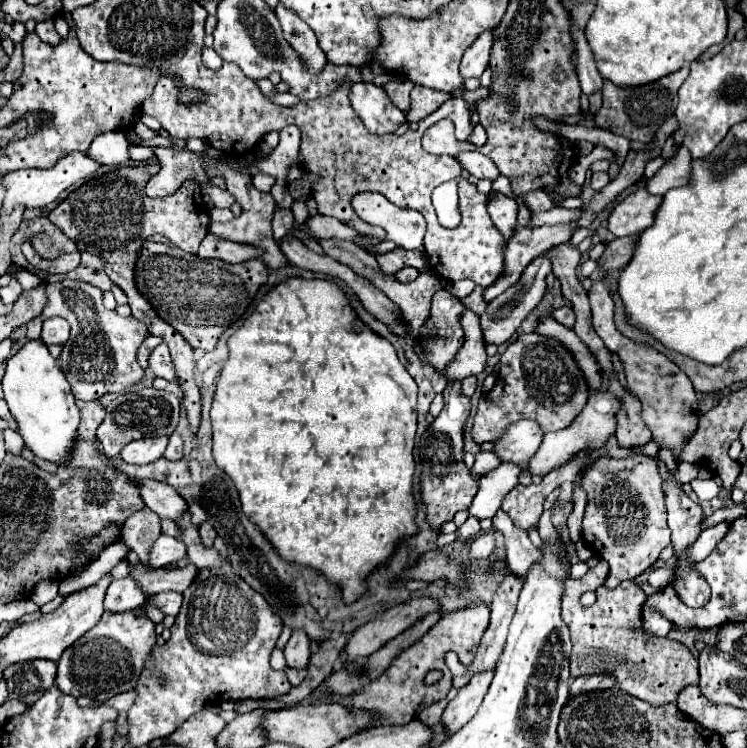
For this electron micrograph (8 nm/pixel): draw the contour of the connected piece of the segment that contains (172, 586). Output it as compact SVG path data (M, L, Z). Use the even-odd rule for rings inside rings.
M129 550L127 560L135 566L131 576L139 582L141 590L145 594L159 594L163 590L175 590L175 592L185 592L191 582L195 582L195 574L199 572L197 566L183 566L183 568L157 568L157 570L145 570L139 564L139 556Z

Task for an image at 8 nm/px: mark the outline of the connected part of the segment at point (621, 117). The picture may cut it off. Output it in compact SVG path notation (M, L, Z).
M689 66L659 78L657 82L649 82L643 86L633 86L633 88L619 88L613 82L603 82L603 106L595 114L595 124L611 130L617 136L625 136L629 140L637 142L651 142L657 128L675 112L675 106L679 102L679 86L685 82L689 74Z

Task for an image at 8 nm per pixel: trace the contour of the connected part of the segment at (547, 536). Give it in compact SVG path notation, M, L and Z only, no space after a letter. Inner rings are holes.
M545 510L539 518L539 534L543 540L557 540L559 539L559 532L555 530L555 526L551 524L551 512Z

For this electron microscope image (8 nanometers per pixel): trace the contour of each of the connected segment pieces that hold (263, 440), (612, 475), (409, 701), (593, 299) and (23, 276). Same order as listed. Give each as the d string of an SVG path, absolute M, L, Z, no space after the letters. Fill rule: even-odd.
M287 278L285 282L273 286L273 288L263 296L263 300L255 306L253 314L245 320L245 324L227 340L227 346L229 346L229 360L225 362L225 366L223 366L223 370L221 370L221 376L217 378L217 388L215 388L215 396L213 396L213 408L211 408L213 456L215 456L215 462L217 462L217 466L219 466L221 470L225 470L225 472L233 478L233 482L235 482L235 486L237 486L237 490L239 490L239 498L241 498L241 508L243 508L243 512L247 514L247 518L249 518L253 524L257 524L257 526L261 528L261 532L271 540L271 544L275 546L275 550L277 550L285 560L289 560L289 562L295 562L295 564L299 564L299 566L311 566L311 568L323 572L331 582L335 582L335 584L341 586L343 600L345 600L347 604L351 604L351 602L355 602L355 598L359 598L359 596L365 592L363 580L367 578L367 574L369 574L375 566L387 562L387 558L393 554L397 542L401 542L401 540L407 538L407 536L413 536L415 530L417 530L417 526L415 526L415 522L413 522L413 520L415 520L415 500L413 500L413 490L411 490L413 470L415 470L415 462L413 462L413 438L415 438L415 430L417 430L417 414L415 414L415 410L417 410L417 384L415 384L415 380L411 378L411 374L405 370L405 366L399 362L397 350L393 348L393 344L391 344L387 338L375 334L375 332L357 316L357 312L355 312L353 306L349 304L349 298L345 296L345 292L343 292L335 282L331 282L331 280L321 280L321 278L315 278L315 280Z
M635 454L625 460L599 458L585 470L583 488L587 490L589 506L583 518L583 540L595 546L597 554L611 566L605 586L615 588L623 580L633 580L647 570L669 544L661 482L657 462L645 454Z
M473 602L471 606L465 606L461 610L447 612L445 618L441 618L419 642L403 650L395 662L377 678L371 680L369 686L365 686L363 692L355 694L351 700L353 708L365 708L365 710L375 710L379 712L379 720L371 726L379 724L407 724L409 720L415 720L421 710L429 708L431 704L447 698L447 692L451 688L451 672L445 664L445 654L447 652L457 652L459 660L463 666L469 666L471 660L475 658L479 638L489 626L489 606L485 602ZM429 670L441 670L443 678L435 686L425 686L425 674Z
M601 280L593 282L589 288L589 302L591 302L591 314L593 314L593 328L605 342L605 346L611 352L617 352L623 366L625 366L625 378L629 390L641 400L641 414L643 422L647 422L647 428L653 432L653 442L659 448L667 448L673 452L675 464L679 464L679 454L683 452L683 446L689 442L689 438L697 430L697 420L699 420L699 406L697 406L697 396L693 390L691 380L687 374L671 362L665 354L657 352L653 346L647 346L643 342L635 342L627 336L623 336L613 320L613 298L605 284Z
M17 268L17 272L13 272L13 274L11 274L11 278L13 278L13 280L17 280L17 282L21 284L21 288L23 288L23 290L35 288L35 286L39 286L39 282L41 282L35 274L31 274L31 272L23 270L23 268Z

